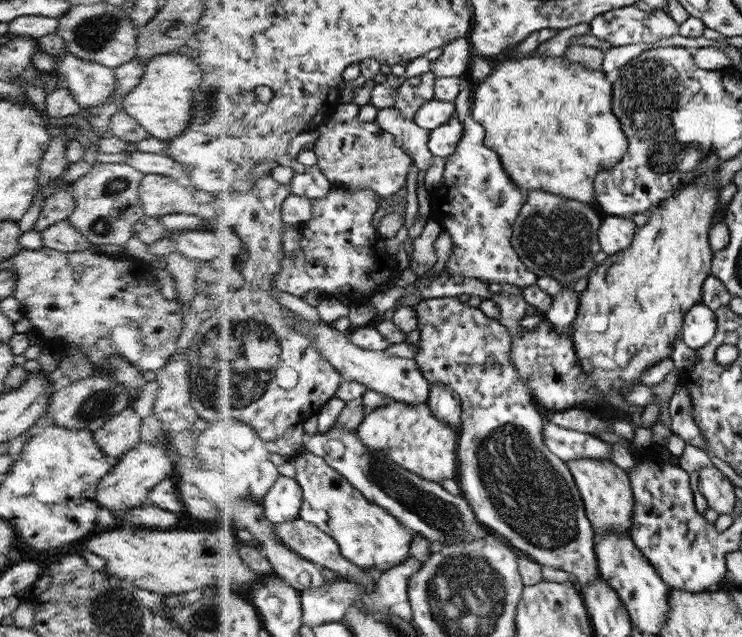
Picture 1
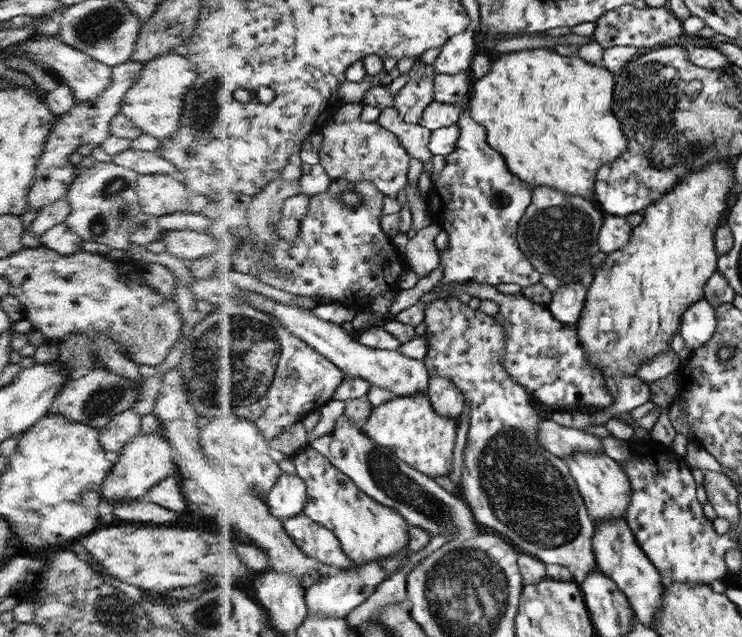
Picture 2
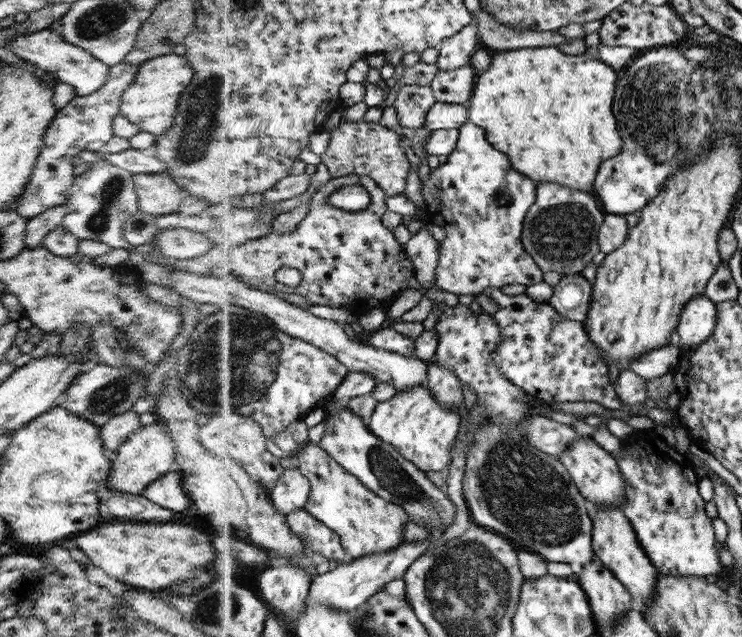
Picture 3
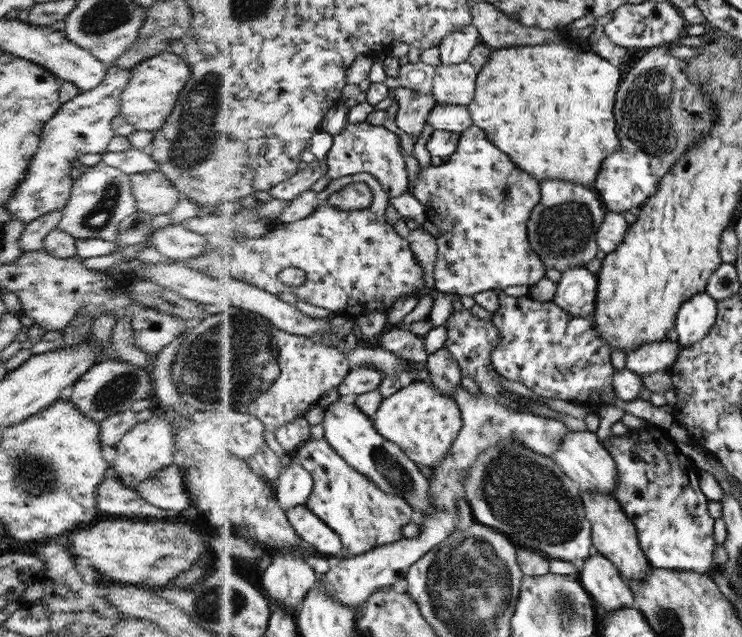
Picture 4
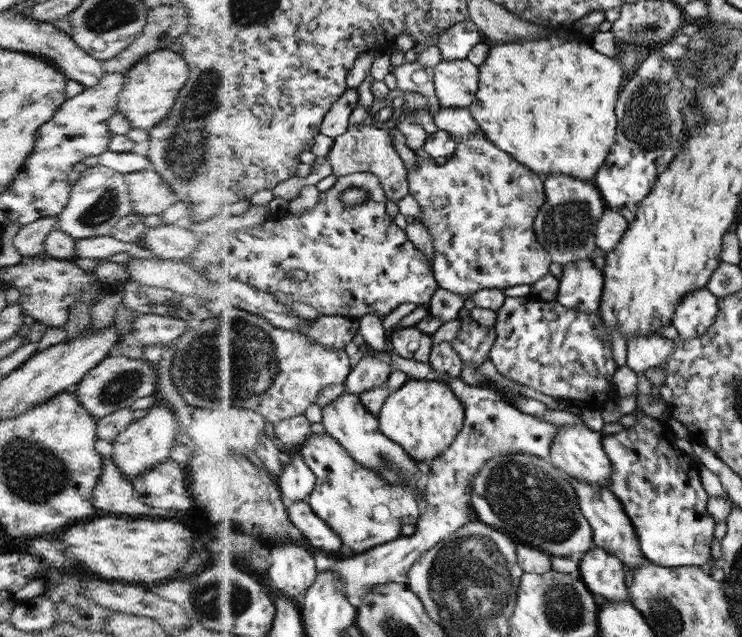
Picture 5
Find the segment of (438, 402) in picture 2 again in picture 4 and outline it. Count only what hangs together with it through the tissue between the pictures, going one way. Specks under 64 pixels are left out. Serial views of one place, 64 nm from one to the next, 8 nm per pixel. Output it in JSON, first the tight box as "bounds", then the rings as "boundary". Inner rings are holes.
{"bounds":[426,349,463,399],"boundary":[[[440,349],[430,355],[426,364],[430,372],[430,381],[435,383],[444,394],[457,399],[457,390],[463,386],[462,366],[448,349]]]}

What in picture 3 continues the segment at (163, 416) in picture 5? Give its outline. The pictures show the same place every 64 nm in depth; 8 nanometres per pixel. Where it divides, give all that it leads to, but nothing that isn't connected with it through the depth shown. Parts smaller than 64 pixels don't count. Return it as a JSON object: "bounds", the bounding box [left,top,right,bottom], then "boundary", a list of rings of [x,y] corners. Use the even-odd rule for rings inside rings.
{"bounds":[107,420,176,495],"boundary":[[[158,420],[148,427],[140,426],[140,429],[131,433],[116,450],[117,456],[116,460],[112,460],[112,470],[107,478],[107,486],[118,492],[142,495],[149,484],[176,468],[175,452],[172,435],[164,422]]]}

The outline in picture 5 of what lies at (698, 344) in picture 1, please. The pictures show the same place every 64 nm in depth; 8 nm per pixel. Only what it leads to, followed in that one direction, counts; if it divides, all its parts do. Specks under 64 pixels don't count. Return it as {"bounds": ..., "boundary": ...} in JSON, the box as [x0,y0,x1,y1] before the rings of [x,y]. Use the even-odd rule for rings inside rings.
{"bounds":[672,287,719,340],"boundary":[[[707,287],[688,294],[679,303],[672,325],[683,338],[690,340],[704,335],[715,323],[719,300]]]}

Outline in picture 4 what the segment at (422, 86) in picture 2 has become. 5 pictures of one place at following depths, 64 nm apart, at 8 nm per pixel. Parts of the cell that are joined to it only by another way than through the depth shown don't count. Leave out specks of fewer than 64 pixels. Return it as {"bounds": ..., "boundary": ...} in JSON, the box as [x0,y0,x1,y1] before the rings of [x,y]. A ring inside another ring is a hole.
{"bounds":[392,86,439,142],"boundary":[[[400,86],[392,90],[392,97],[399,103],[397,126],[412,134],[414,142],[420,140],[432,111],[439,103],[436,95]]]}

